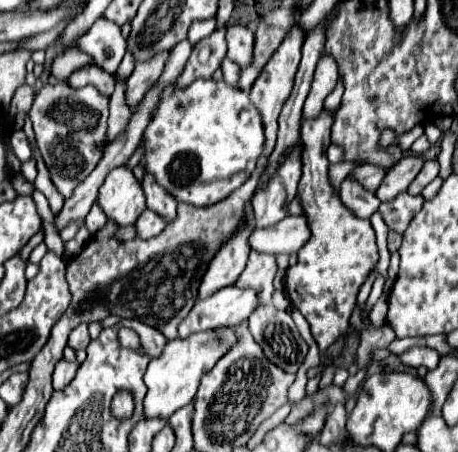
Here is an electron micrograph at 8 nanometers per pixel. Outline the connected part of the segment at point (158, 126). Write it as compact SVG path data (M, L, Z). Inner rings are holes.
M196 80L186 90L176 90L170 98L160 102L158 112L154 114L152 122L144 132L144 168L154 174L156 182L164 186L178 202L210 206L230 196L250 178L250 174L256 170L256 162L262 152L264 140L266 138L262 118L244 90L224 82Z

